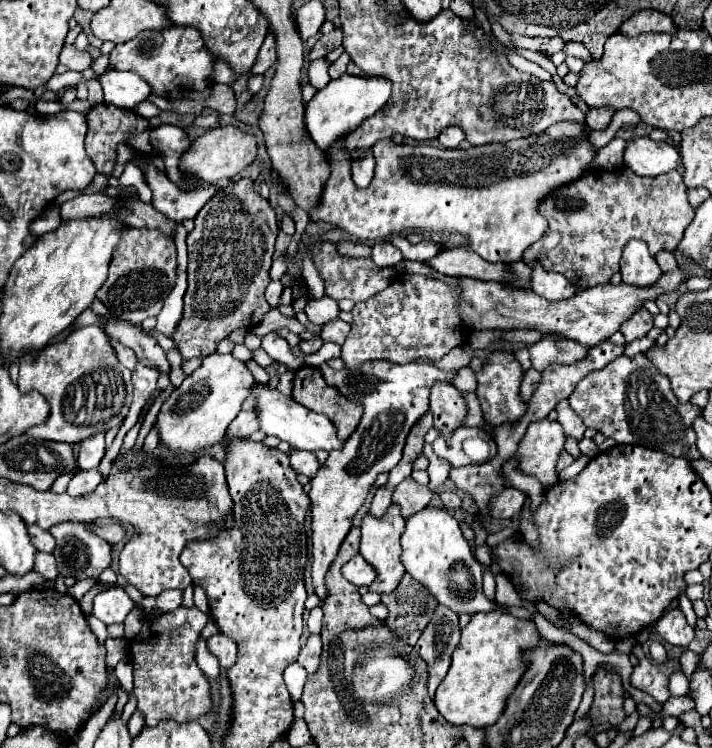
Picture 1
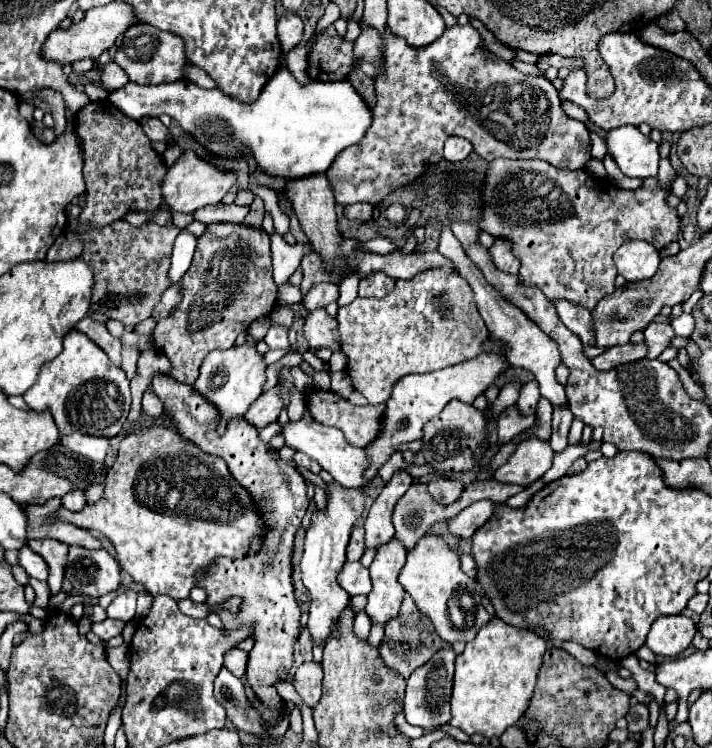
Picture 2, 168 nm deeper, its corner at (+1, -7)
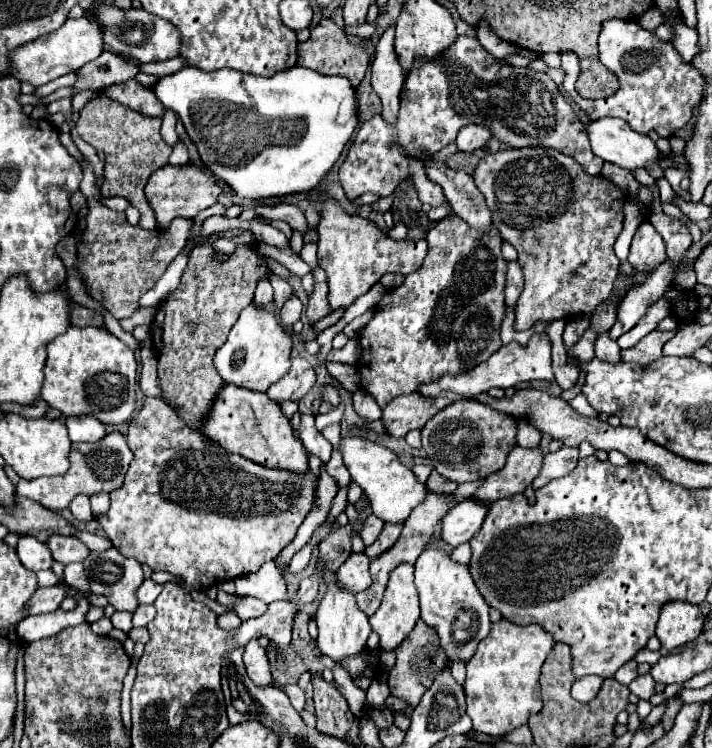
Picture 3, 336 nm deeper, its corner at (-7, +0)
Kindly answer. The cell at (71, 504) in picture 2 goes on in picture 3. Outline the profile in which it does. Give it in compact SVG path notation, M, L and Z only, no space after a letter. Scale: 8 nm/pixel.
M76 495L70 503L70 511L76 519L80 521L90 521L92 519L92 509L90 509L90 497L88 495Z

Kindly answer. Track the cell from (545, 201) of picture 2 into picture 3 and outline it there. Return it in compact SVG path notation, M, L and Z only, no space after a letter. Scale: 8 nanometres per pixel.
M506 149L506 151L498 151L498 153L488 153L476 167L474 173L476 179L476 187L480 189L480 193L486 199L488 209L492 211L492 219L494 219L494 227L500 231L500 235L510 241L514 245L514 249L518 251L518 261L524 269L524 291L516 303L516 329L524 331L530 329L536 321L552 321L552 319L564 319L564 317L576 317L576 315L588 315L588 309L596 309L596 305L600 305L600 301L604 301L604 297L608 297L612 293L612 283L614 277L618 273L620 261L614 255L614 241L622 231L622 223L624 223L624 203L628 201L628 193L622 191L620 187L616 187L612 181L604 179L604 177L592 177L588 175L580 165L576 165L576 161L572 161L572 157L562 155L556 149Z

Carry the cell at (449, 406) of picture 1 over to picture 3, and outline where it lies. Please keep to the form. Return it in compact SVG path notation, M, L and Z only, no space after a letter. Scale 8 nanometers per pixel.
M460 399L450 403L448 407L440 409L422 429L422 449L426 451L428 459L432 461L432 467L444 475L450 481L464 483L464 481L476 481L482 477L488 477L496 469L500 469L510 453L510 449L516 445L516 419L512 415L500 413L492 409L486 403L480 403L476 399Z

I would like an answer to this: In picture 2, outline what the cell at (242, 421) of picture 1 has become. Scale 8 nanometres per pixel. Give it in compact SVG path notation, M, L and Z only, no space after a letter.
M278 376L278 384L270 390L266 390L244 414L244 418L254 424L258 430L268 426L270 422L276 422L280 412L284 408L284 400L282 400L282 378Z

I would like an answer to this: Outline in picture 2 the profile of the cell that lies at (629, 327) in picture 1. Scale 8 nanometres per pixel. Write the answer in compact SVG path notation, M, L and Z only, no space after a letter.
M656 322L648 324L644 334L646 334L644 342L648 344L648 358L650 360L658 358L670 346L670 342L674 338L674 330L670 324L656 324Z

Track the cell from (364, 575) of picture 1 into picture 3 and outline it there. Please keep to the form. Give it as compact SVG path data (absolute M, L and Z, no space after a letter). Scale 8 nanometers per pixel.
M352 551L352 555L336 571L336 575L338 575L338 581L342 587L358 593L372 585L372 577L370 577L368 569L370 569L370 559L366 557L366 553Z

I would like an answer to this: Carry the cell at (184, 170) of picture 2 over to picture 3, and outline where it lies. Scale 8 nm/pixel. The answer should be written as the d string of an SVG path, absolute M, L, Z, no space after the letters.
M192 163L180 165L180 167L166 165L158 171L154 171L152 177L148 179L148 185L146 185L146 197L156 213L156 221L158 221L160 229L168 227L174 217L194 219L202 209L212 207L218 201L220 193L222 193L222 189L214 181L214 177L210 177L208 173L204 173L200 167L196 167Z

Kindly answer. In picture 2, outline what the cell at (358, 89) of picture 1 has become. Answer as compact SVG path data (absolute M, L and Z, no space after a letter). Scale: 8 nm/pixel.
M288 68L276 72L252 104L240 104L240 100L224 96L220 88L206 90L188 80L156 86L128 82L110 92L108 100L132 120L168 114L212 156L246 160L246 154L252 154L256 170L284 180L324 174L344 148L362 140L372 122L372 110L348 80L302 86Z

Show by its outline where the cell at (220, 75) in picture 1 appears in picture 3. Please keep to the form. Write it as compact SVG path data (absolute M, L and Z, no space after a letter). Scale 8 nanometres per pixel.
M176 57L176 59L168 59L168 61L154 61L154 63L142 63L138 65L138 69L142 73L148 73L148 75L156 75L156 77L166 77L166 75L172 75L176 71L180 71L182 67L186 67L188 61L184 57Z

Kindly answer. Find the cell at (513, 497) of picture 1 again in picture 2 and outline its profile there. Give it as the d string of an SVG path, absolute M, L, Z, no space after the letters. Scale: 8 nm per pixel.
M482 500L476 502L468 508L464 508L460 514L456 514L454 518L448 520L448 532L456 538L470 538L482 524L486 524L486 520L492 516L494 512L494 502L492 500Z

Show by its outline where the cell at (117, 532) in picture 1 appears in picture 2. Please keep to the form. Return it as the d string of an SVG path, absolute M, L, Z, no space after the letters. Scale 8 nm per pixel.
M52 498L44 506L28 506L26 520L28 520L28 540L36 538L54 538L68 546L84 546L84 548L102 548L100 540L96 540L88 530L72 526L64 520L54 518L60 510L60 500Z

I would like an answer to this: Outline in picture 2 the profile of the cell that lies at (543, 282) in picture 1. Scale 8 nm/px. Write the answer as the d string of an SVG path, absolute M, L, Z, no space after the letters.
M558 300L554 306L560 320L582 340L582 344L594 346L592 344L592 312L580 306L574 306L568 300Z

